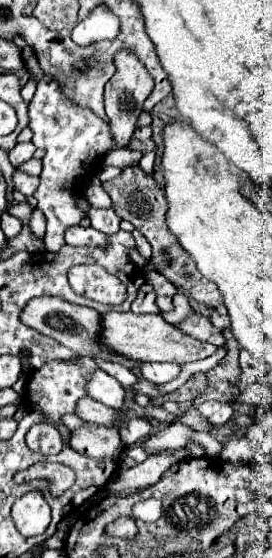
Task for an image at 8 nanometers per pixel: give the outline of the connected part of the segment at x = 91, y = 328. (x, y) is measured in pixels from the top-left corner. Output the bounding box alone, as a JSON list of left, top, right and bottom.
[21,296,141,368]

